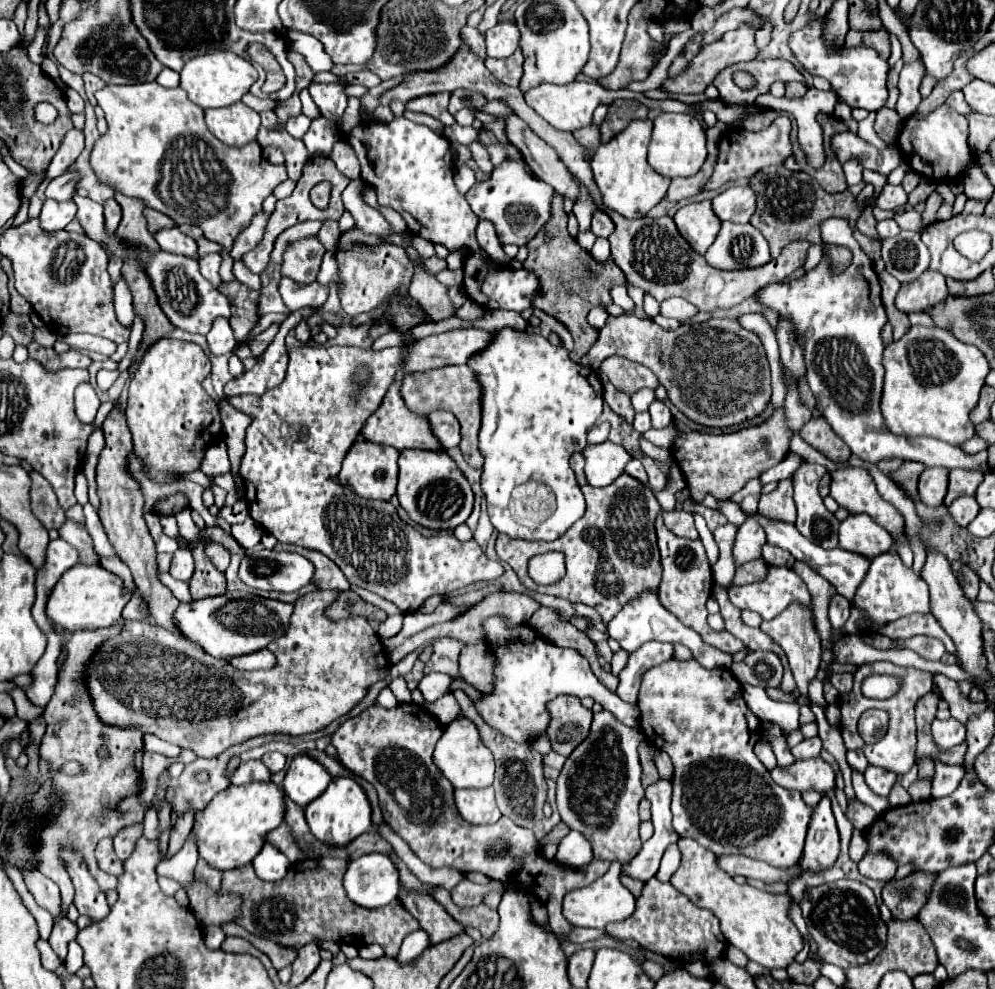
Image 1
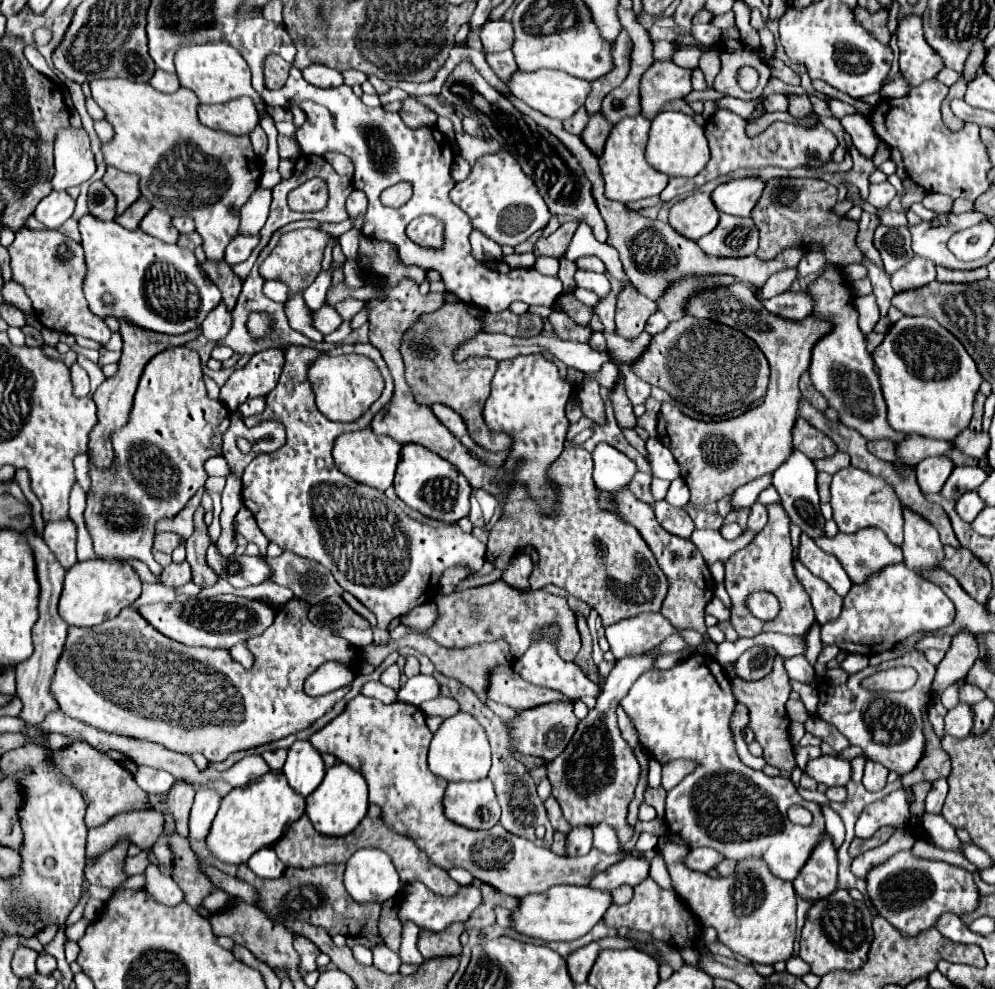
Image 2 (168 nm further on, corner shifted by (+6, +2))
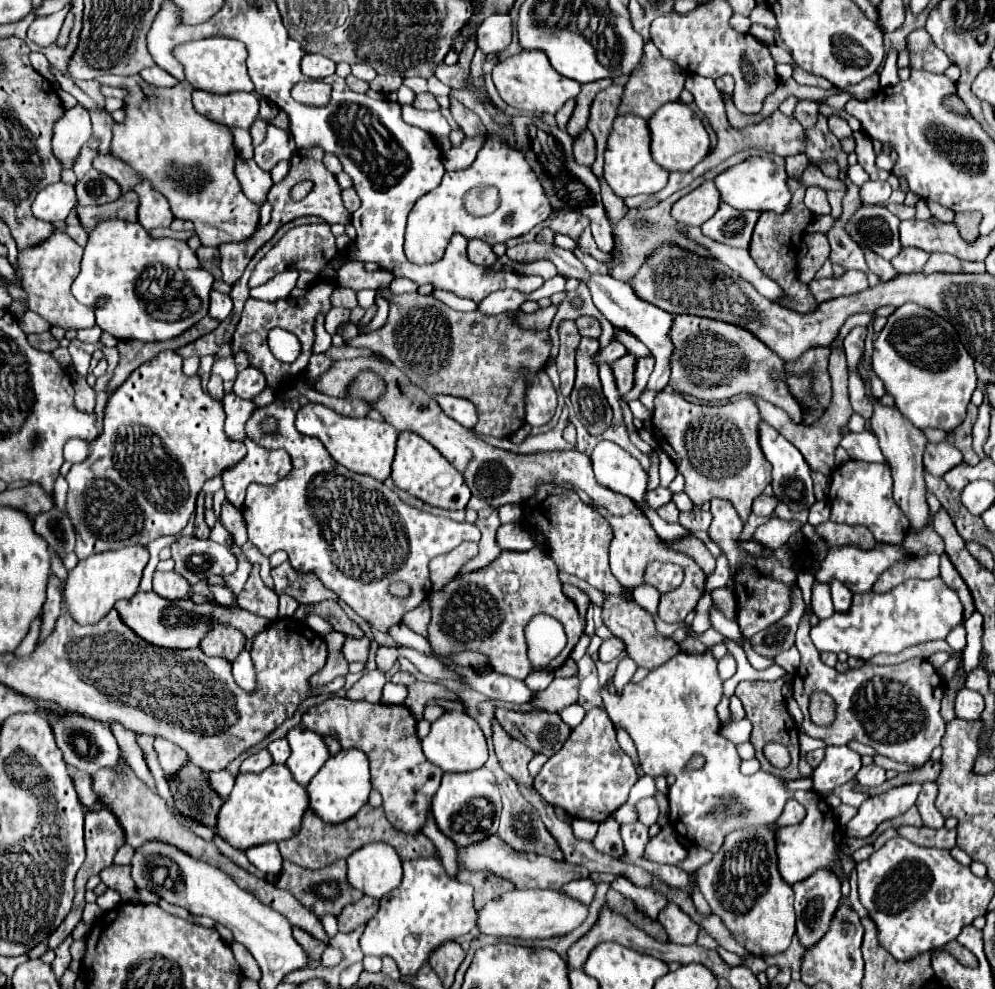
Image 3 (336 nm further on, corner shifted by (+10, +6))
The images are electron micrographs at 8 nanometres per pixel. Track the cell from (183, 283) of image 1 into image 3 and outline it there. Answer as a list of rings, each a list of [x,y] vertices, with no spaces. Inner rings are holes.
[[[108,219],[96,223],[96,227],[88,233],[82,269],[72,283],[72,295],[84,305],[94,305],[98,297],[108,297],[104,309],[96,309],[96,325],[102,331],[114,335],[116,339],[166,341],[184,333],[186,329],[196,325],[202,317],[206,317],[212,283],[214,277],[200,267],[196,253],[184,241],[154,239],[138,223]]]

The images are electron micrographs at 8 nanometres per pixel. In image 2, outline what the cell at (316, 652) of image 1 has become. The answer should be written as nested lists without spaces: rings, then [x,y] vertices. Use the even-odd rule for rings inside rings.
[[[290,599],[282,605],[276,613],[274,625],[268,627],[264,635],[252,637],[250,653],[254,655],[254,667],[252,671],[244,671],[230,659],[228,649],[180,645],[148,625],[134,607],[124,607],[118,617],[100,625],[68,627],[68,641],[64,643],[64,653],[60,655],[52,677],[52,693],[62,713],[96,729],[154,741],[184,755],[202,753],[210,763],[220,763],[236,751],[254,749],[306,729],[350,691],[350,687],[342,687],[322,697],[308,697],[304,693],[304,679],[324,661],[336,659],[346,663],[350,669],[358,663],[358,649],[348,641],[334,637],[328,629],[320,629],[310,623],[306,617],[308,609],[310,605],[298,599]]]

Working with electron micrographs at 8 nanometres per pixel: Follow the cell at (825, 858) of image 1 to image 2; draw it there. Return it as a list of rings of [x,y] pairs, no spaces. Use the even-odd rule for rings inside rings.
[[[826,835],[824,841],[812,851],[800,875],[794,879],[796,895],[802,897],[806,903],[816,903],[832,895],[832,891],[836,891],[838,885],[836,869],[838,869],[836,849],[832,845],[832,837]]]

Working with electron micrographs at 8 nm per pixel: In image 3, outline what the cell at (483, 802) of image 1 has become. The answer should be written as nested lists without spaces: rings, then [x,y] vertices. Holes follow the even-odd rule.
[[[474,769],[466,773],[446,773],[442,785],[432,799],[432,813],[440,831],[458,845],[472,845],[498,831],[500,817],[500,793],[494,775],[486,769]]]

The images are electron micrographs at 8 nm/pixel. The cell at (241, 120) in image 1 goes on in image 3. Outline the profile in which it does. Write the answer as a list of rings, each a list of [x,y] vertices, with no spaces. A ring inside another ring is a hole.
[[[194,91],[192,103],[200,115],[228,127],[250,129],[258,117],[258,97],[254,93],[212,95],[206,91]]]

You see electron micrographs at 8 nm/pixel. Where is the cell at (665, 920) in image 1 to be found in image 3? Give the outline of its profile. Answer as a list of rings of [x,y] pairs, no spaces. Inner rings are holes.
[[[618,877],[616,881],[612,881],[610,887],[620,891],[626,899],[630,899],[636,905],[636,909],[642,911],[644,915],[648,915],[652,921],[656,921],[658,913],[668,905],[668,899],[664,897],[664,893],[660,893],[652,887],[638,887],[626,877]]]

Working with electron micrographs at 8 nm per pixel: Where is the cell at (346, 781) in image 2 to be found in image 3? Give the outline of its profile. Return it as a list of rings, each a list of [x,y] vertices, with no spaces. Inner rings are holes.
[[[342,749],[338,755],[330,757],[316,777],[308,785],[310,795],[310,809],[324,821],[324,823],[344,823],[348,817],[360,811],[366,805],[370,795],[370,773],[368,773],[368,759],[358,749]]]

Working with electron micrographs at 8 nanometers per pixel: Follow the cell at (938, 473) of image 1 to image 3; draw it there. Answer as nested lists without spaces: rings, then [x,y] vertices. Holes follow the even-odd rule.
[[[948,441],[938,443],[938,445],[928,443],[926,453],[924,453],[926,473],[930,473],[934,477],[942,477],[944,473],[948,473],[958,463],[962,463],[962,453],[954,445],[950,445]]]

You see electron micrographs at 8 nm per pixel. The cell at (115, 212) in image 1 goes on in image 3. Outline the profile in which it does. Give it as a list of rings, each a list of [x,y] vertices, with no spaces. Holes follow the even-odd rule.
[[[90,169],[82,181],[76,183],[78,205],[106,205],[120,197],[120,187],[110,177]]]

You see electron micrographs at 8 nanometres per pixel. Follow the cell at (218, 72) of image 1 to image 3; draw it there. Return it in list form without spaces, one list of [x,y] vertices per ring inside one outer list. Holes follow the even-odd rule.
[[[208,37],[200,41],[188,41],[178,45],[172,55],[182,63],[186,81],[192,83],[194,89],[216,93],[216,95],[226,95],[226,93],[236,93],[236,91],[246,91],[254,93],[254,85],[246,73],[246,47],[228,37]]]

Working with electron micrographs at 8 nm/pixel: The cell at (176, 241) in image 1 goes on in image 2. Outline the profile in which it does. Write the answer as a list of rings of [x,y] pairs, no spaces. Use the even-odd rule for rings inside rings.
[[[152,207],[146,217],[140,221],[140,229],[156,239],[162,239],[166,243],[178,241],[178,231],[172,227],[172,217],[168,213],[162,213],[160,209]]]

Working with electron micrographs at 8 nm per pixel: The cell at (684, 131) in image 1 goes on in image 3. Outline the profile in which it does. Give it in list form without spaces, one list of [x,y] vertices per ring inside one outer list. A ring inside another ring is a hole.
[[[666,103],[664,107],[660,107],[648,121],[648,127],[652,139],[650,141],[652,159],[666,171],[690,171],[710,151],[710,137],[700,117],[696,117],[696,113],[682,103]]]

